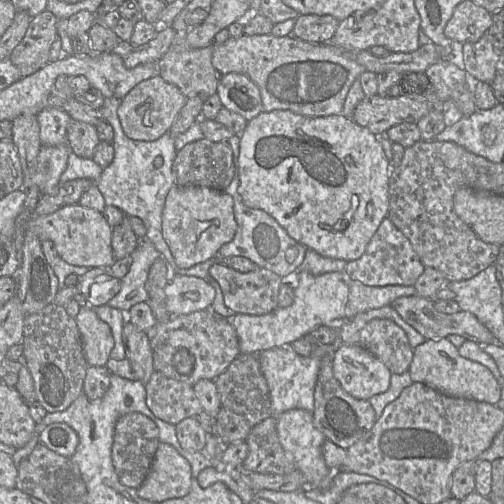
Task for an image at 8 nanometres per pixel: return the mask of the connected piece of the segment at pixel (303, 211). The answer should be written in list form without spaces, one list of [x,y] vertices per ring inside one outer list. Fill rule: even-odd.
[[[278,109],[270,112],[261,112],[248,121],[241,135],[238,193],[246,206],[265,211],[286,230],[290,237],[307,248],[313,249],[327,258],[345,261],[356,260],[364,254],[382,220],[388,217],[390,163],[379,139],[380,137],[373,134],[368,128],[358,125],[353,119],[346,118],[342,114],[325,117],[306,117],[290,110]],[[369,203],[372,203],[374,207],[374,213],[371,217],[367,214],[367,205]]]

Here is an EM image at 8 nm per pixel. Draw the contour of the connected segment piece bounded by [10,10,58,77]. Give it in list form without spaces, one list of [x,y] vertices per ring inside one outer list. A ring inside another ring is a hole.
[[[45,10],[31,19],[21,42],[10,55],[21,77],[29,76],[49,63],[52,44],[58,37],[58,19]]]

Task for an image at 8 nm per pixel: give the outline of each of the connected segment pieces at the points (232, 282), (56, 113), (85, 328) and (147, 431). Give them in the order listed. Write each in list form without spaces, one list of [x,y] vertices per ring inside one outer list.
[[[215,263],[209,276],[220,285],[225,305],[235,313],[264,315],[279,307],[282,277],[268,269],[240,272]]]
[[[46,106],[37,114],[42,145],[58,146],[67,144],[67,129],[70,116],[62,109]]]
[[[91,306],[81,307],[76,323],[82,348],[89,366],[106,366],[115,341],[110,326],[102,321]]]
[[[130,412],[117,420],[113,436],[112,462],[121,484],[135,489],[143,484],[159,444],[159,428],[147,416]]]

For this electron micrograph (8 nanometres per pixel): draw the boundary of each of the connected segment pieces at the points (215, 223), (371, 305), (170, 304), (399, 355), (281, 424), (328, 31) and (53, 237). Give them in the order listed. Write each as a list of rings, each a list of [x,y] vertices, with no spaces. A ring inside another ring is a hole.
[[[175,184],[169,190],[162,215],[162,235],[178,267],[188,269],[215,257],[236,231],[234,200],[226,191]]]
[[[343,272],[343,275],[345,282],[349,286],[349,297],[344,317],[341,320],[334,320],[332,322],[331,327],[338,329],[338,331],[345,321],[361,312],[391,306],[391,303],[397,298],[416,295],[414,286],[368,286],[359,281],[352,280],[346,272]]]
[[[175,274],[165,287],[166,306],[172,317],[209,308],[216,296],[204,278]]]
[[[373,319],[360,332],[359,344],[394,374],[409,370],[413,349],[405,331],[389,319]]]
[[[291,409],[277,416],[277,434],[287,457],[295,464],[306,479],[307,489],[326,489],[332,481],[333,470],[325,463],[322,445],[326,437],[314,426],[313,414],[303,409]]]
[[[300,14],[292,36],[310,43],[329,43],[339,24],[340,20],[332,15]]]
[[[72,204],[57,211],[33,216],[26,222],[26,229],[35,233],[42,240],[50,240],[65,262],[74,266],[90,268],[110,268],[115,262],[112,251],[112,227],[107,223],[102,212]]]

